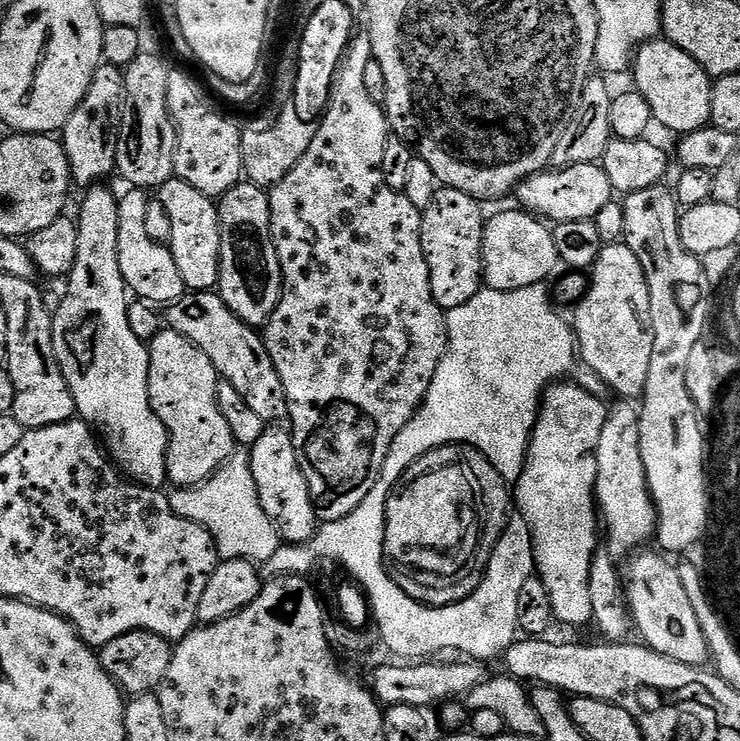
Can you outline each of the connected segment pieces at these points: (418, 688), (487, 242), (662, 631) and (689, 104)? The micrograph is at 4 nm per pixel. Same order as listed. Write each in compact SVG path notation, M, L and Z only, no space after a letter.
M462 658L452 665L438 664L435 662L392 662L384 664L372 672L370 687L373 696L381 705L414 706L426 708L438 706L451 698L464 698L475 687L486 679L485 665L479 660Z
M515 211L500 212L497 216L489 215L484 225L482 280L487 287L503 292L544 284L562 264L558 250L554 246L552 228L543 219L527 211Z
M642 550L635 553L628 561L627 568L624 568L624 596L627 607L636 631L642 636L641 641L645 647L652 648L663 657L673 658L684 665L694 665L703 667L710 658L708 643L702 628L698 624L697 614L691 609L690 598L687 597L686 590L682 587L682 580L679 569L666 560L661 553L648 552Z
M667 38L650 40L636 49L630 65L631 74L636 79L635 91L650 102L652 118L657 125L661 124L675 134L709 127L712 80L686 50L674 46Z

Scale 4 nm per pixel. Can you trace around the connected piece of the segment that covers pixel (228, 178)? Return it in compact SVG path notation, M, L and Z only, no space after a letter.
M176 70L169 71L166 78L166 106L168 107L168 116L172 119L172 125L176 128L174 176L175 179L182 182L190 182L190 186L194 186L194 190L202 190L202 194L219 198L226 195L235 184L241 183L244 176L242 146L240 145L242 128L241 125L236 125L223 112L225 109L218 103L217 97L213 96L197 77L196 80L190 73L176 72Z

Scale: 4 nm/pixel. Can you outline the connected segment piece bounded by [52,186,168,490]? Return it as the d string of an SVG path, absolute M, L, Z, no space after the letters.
M93 186L83 193L84 201L80 204L80 216L75 217L76 229L78 230L77 253L74 254L74 266L66 277L68 289L63 289L58 310L52 313L52 341L54 342L54 354L66 382L70 386L70 394L76 403L76 416L83 420L85 424L91 426L98 433L107 455L110 457L117 469L131 483L140 484L144 488L154 488L157 490L165 487L168 479L168 431L166 426L158 418L158 414L152 408L152 403L148 397L148 371L150 362L148 361L148 344L139 340L135 336L134 330L130 330L130 318L128 317L128 305L130 303L130 289L122 278L122 270L118 266L118 196L112 193L108 186Z

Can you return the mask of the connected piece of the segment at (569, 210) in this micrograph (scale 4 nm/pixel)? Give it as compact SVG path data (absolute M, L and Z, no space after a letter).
M571 164L568 168L545 170L524 180L514 193L520 199L519 207L548 222L574 222L595 220L602 206L613 203L614 193L610 178L603 167L595 164Z

